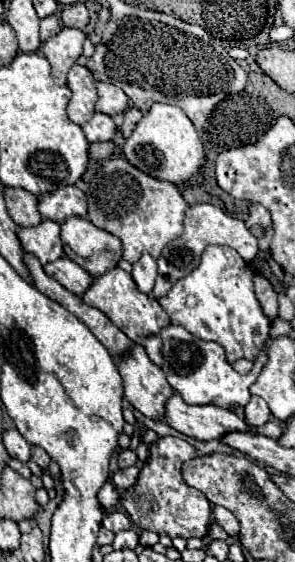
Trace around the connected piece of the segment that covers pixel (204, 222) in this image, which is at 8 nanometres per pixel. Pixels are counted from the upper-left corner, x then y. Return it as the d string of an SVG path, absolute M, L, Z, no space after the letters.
M194 204L188 208L186 212L186 218L184 218L184 232L172 240L160 254L160 258L156 260L158 262L158 278L156 278L156 286L152 290L152 296L154 298L160 298L164 296L174 282L178 282L180 278L184 278L186 274L190 274L198 262L200 262L200 256L204 252L204 248L208 244L222 244L222 246L230 246L234 248L246 262L252 262L256 258L256 252L258 252L258 240L250 234L250 230L244 226L242 220L226 214L224 210L220 210L218 206L212 206L212 204Z

